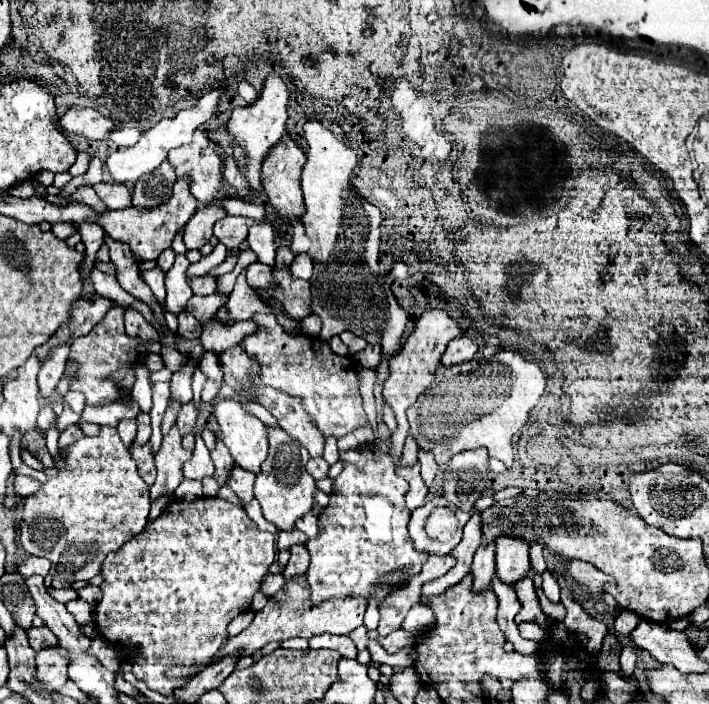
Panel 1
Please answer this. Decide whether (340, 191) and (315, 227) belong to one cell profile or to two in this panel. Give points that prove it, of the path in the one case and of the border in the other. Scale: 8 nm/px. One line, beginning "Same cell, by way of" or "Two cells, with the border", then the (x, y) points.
Same cell, by way of (329, 209)

